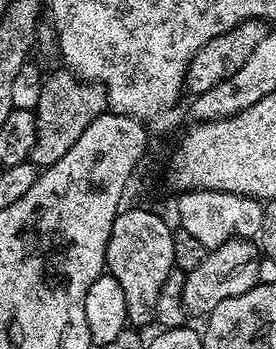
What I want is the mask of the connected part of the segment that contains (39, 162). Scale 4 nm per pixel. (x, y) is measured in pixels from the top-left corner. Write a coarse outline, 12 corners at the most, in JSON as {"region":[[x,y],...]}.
{"region":[[43,77],[31,163],[49,168],[103,116],[101,84]]}

